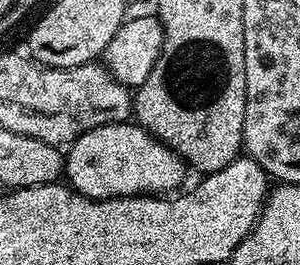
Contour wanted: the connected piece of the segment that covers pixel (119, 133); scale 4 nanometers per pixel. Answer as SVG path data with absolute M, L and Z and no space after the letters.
M122 121L82 133L65 153L65 181L75 192L104 201L110 197L171 195L184 188L189 166L170 147L142 129Z

